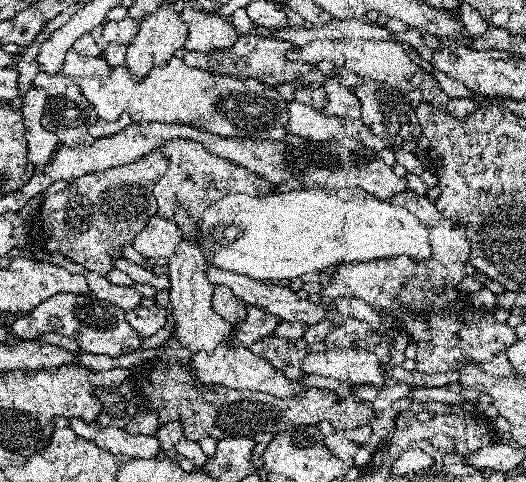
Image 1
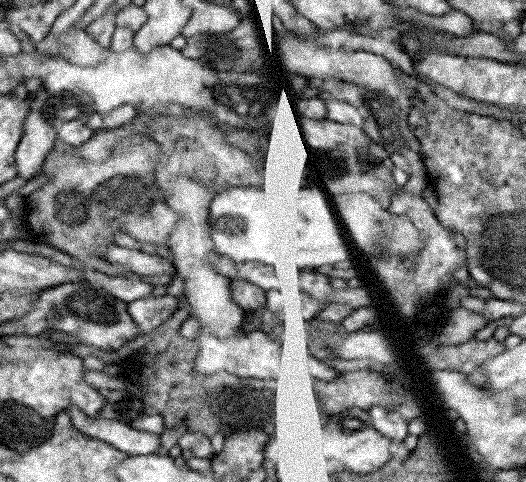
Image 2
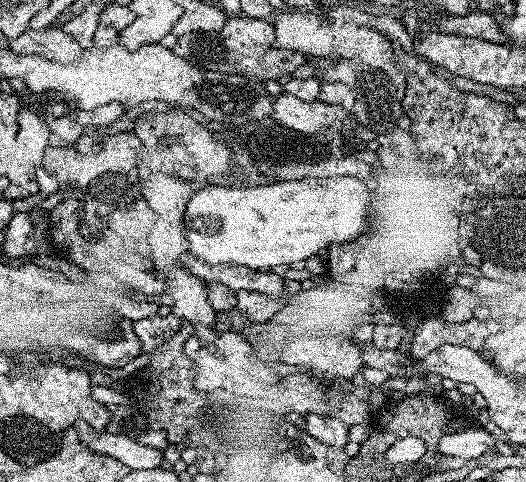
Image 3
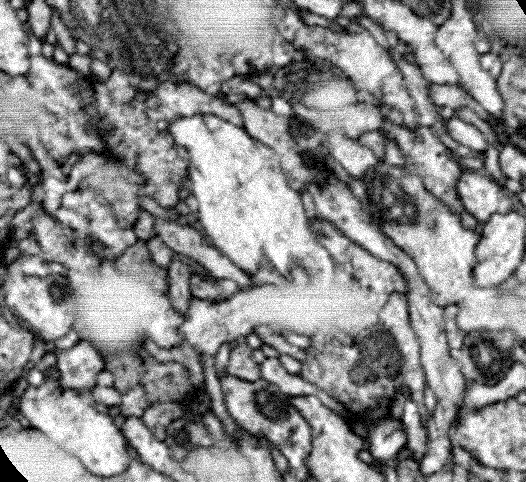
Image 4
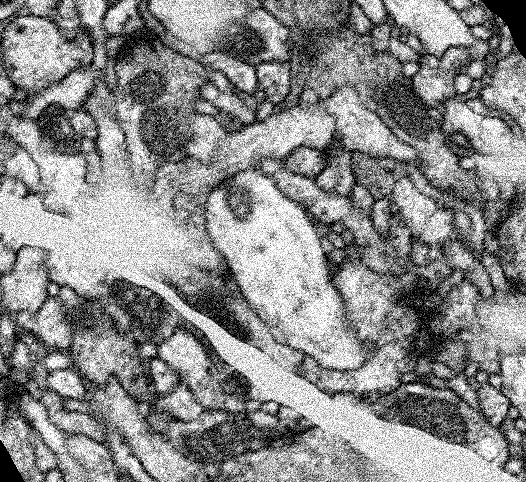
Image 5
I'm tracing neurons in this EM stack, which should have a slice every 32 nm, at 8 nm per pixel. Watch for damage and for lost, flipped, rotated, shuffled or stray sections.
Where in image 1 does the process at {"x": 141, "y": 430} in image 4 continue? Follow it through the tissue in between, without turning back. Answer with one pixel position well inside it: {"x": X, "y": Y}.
{"x": 117, "y": 442}

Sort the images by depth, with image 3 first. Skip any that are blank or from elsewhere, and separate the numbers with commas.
3, 2, 5, 1, 4

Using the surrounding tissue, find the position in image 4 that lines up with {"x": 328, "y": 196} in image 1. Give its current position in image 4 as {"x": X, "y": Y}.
{"x": 280, "y": 179}

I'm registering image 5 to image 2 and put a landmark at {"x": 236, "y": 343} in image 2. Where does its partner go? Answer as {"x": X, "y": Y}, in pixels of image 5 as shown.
{"x": 343, "y": 126}

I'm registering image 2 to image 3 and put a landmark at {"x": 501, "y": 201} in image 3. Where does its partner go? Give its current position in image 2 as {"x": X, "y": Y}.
{"x": 510, "y": 220}

